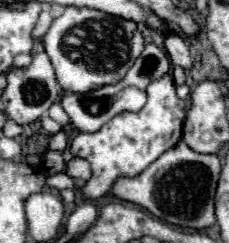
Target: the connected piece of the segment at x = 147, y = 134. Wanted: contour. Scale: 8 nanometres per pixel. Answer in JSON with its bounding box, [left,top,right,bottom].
[70,75,186,199]

